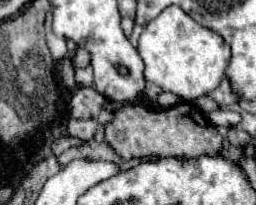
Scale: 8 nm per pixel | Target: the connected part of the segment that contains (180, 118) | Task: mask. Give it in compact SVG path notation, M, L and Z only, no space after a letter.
M187 101L171 109L147 109L143 105L125 105L113 117L107 127L105 141L115 149L115 153L125 159L161 159L161 157L179 157L179 159L197 159L203 155L219 155L223 149L223 135L207 121L207 117Z

